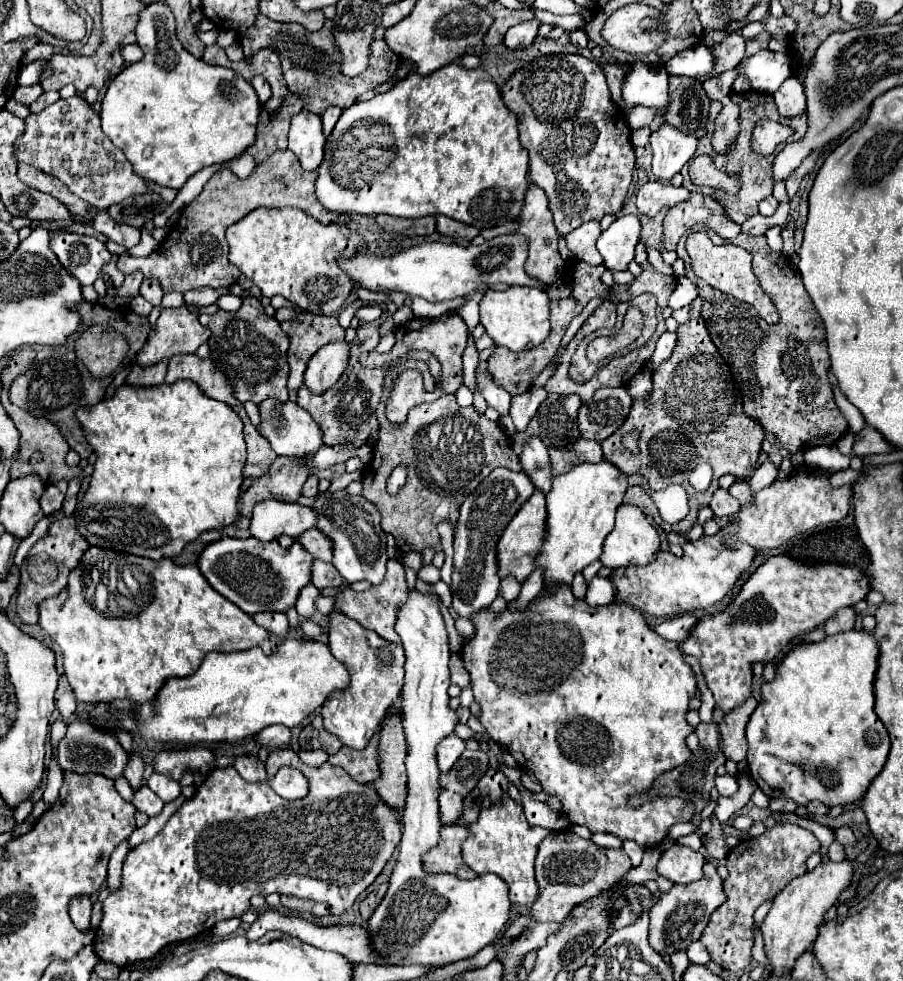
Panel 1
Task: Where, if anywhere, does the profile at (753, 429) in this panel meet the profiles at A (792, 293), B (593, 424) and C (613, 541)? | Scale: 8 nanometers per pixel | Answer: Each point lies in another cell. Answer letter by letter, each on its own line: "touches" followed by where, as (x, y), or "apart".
A: touches (728, 366)
B: touches (622, 423)
C: touches (643, 513)

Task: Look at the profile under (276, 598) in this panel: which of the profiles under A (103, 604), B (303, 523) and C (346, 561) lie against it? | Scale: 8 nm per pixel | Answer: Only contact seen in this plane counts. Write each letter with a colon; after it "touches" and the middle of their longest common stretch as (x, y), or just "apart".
A: touches (220, 593)
B: touches (262, 539)
C: apart

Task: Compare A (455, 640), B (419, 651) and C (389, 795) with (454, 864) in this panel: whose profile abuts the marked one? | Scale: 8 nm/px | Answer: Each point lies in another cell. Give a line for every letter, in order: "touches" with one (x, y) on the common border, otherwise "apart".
A: apart
B: touches (441, 872)
C: apart

